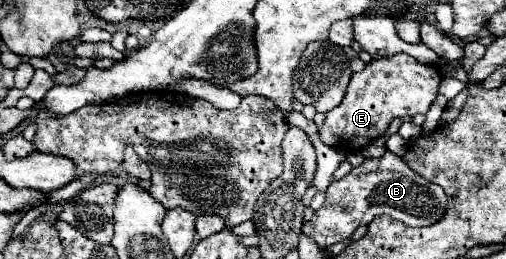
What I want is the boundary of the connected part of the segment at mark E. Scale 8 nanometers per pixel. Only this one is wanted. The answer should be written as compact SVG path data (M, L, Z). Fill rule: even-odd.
M395 54L391 58L371 60L361 72L351 76L343 102L327 112L327 118L319 130L323 144L351 152L369 146L381 138L393 118L411 118L415 114L427 114L429 106L439 94L443 76L437 66L421 64L409 54Z

